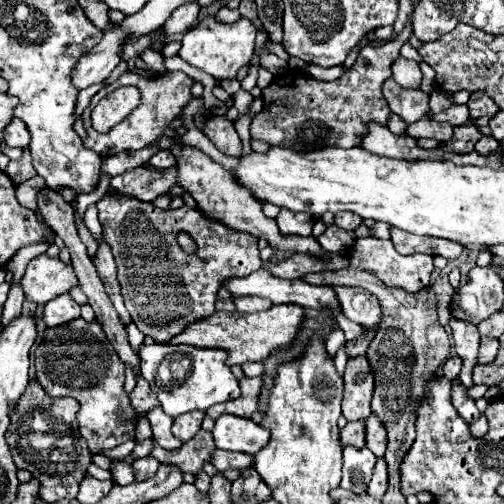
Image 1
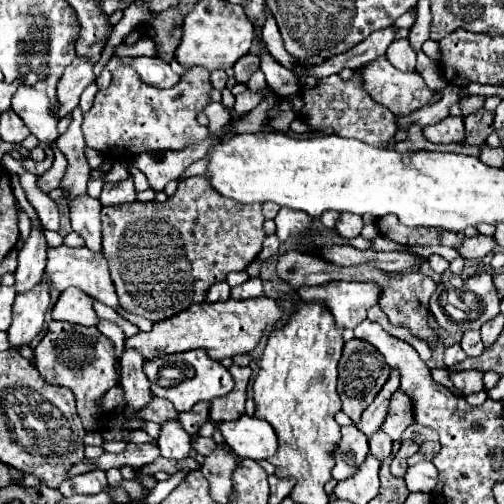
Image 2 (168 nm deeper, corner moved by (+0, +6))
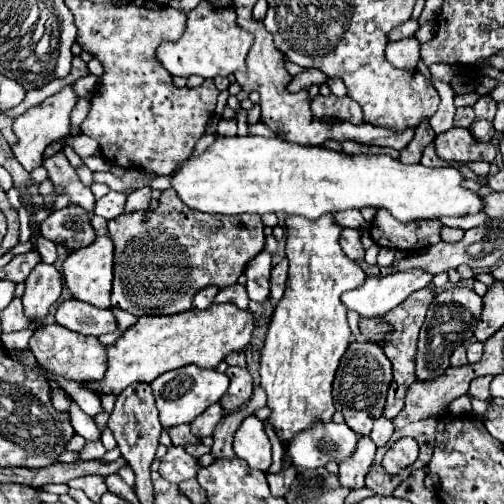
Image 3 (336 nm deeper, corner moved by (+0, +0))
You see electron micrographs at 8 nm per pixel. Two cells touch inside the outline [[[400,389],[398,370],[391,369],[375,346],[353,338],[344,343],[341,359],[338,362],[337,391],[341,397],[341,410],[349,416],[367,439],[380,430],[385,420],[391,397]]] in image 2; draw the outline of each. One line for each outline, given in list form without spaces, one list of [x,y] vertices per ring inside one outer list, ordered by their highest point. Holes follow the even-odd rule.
[[[353,338],[344,343],[341,359],[338,362],[337,391],[341,397],[341,410],[349,416],[352,422],[360,420],[361,413],[371,405],[375,396],[387,383],[391,371],[383,354],[369,342]]]
[[[392,369],[387,383],[378,392],[371,405],[361,413],[360,420],[354,422],[360,432],[363,432],[367,439],[380,430],[385,420],[391,397],[397,389],[400,389],[400,376],[398,370]]]

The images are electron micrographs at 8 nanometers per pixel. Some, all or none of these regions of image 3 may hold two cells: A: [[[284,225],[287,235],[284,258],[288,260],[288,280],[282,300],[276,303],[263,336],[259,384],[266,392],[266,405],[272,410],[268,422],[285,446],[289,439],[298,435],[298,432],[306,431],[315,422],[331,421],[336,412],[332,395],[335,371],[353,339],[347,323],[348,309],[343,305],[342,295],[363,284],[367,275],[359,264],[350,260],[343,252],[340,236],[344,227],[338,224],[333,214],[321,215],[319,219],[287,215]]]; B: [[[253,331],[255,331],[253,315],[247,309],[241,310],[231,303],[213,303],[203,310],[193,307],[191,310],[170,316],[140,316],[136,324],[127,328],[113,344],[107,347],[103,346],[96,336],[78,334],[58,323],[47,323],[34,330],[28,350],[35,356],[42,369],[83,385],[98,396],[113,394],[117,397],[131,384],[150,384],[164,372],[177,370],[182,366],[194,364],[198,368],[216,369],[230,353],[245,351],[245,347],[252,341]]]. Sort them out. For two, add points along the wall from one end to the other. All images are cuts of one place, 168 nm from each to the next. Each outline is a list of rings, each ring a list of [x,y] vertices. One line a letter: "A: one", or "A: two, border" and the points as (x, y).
A: one
B: two, border (106, 347), (106, 369), (102, 377), (81, 384)

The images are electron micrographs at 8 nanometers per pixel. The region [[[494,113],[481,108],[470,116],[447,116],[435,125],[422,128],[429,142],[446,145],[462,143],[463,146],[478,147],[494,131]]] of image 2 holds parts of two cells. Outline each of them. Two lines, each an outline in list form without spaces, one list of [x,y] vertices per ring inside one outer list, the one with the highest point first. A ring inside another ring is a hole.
[[[481,108],[470,116],[463,117],[465,139],[463,146],[478,147],[487,140],[489,134],[494,131],[494,113]]]
[[[447,116],[435,125],[422,128],[423,135],[429,142],[446,145],[452,143],[463,143],[465,139],[465,128],[462,116]]]

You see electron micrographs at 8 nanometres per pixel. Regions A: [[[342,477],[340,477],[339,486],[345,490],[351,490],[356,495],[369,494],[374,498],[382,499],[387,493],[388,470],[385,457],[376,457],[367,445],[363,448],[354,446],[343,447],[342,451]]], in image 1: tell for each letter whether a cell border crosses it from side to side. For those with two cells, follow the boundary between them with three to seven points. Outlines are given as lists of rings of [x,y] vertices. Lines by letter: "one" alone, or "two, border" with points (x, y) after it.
A: two, border (377, 457), (366, 487), (366, 493)

